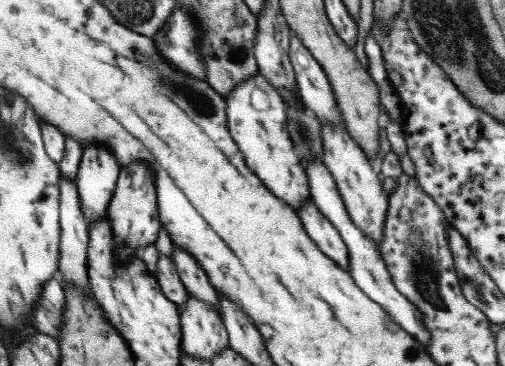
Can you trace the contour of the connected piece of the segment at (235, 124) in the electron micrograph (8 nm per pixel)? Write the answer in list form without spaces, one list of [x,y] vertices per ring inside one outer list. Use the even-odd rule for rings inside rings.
[[[259,71],[255,72],[255,76],[240,81],[228,95],[225,95],[227,131],[242,153],[245,165],[262,181],[271,195],[278,197],[295,211],[310,199],[309,186],[306,171],[294,152],[289,134],[285,130],[285,105],[274,89],[275,87],[271,87]]]

